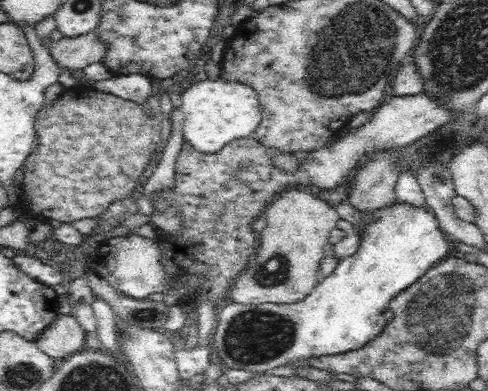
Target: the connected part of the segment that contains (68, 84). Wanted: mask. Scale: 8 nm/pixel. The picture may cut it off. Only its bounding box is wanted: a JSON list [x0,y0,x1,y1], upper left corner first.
[49,31,107,89]

